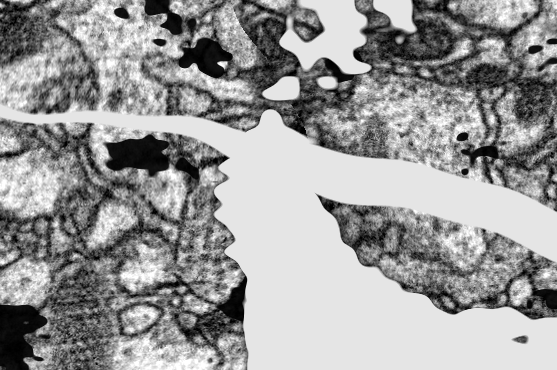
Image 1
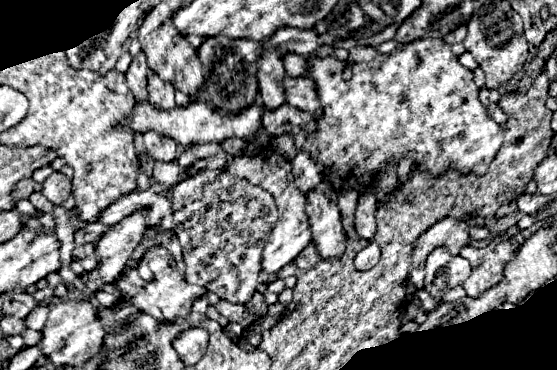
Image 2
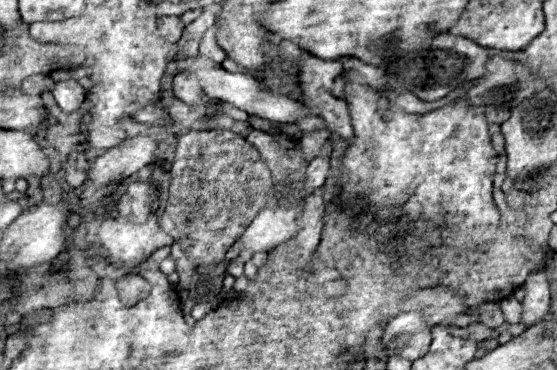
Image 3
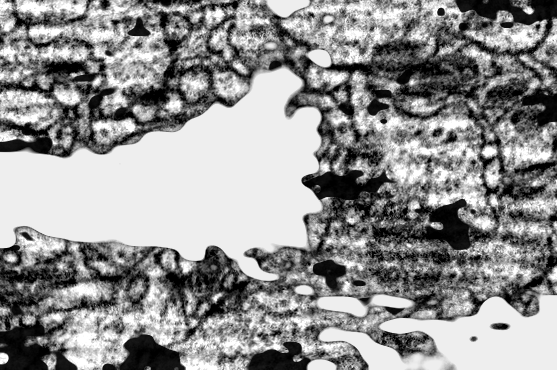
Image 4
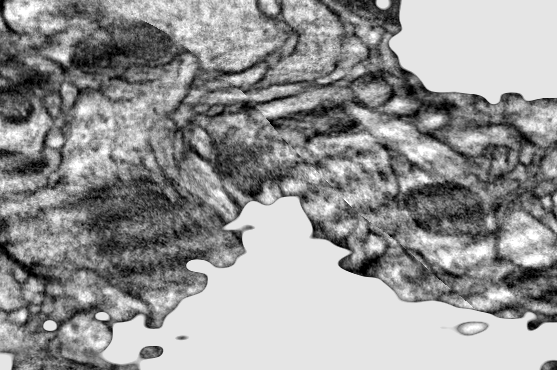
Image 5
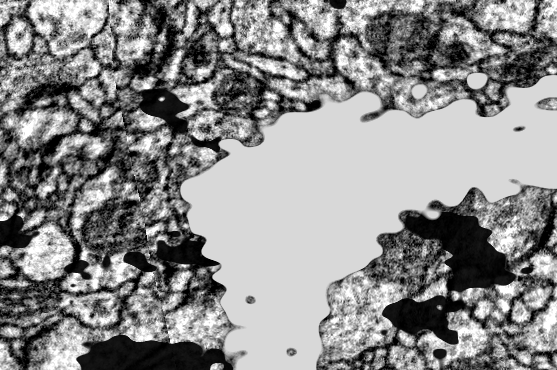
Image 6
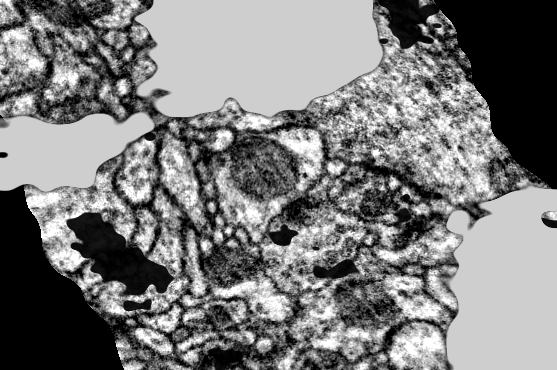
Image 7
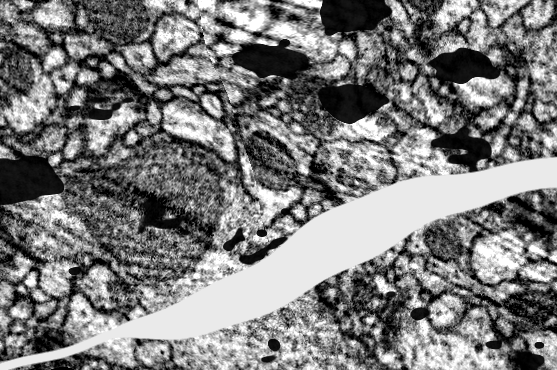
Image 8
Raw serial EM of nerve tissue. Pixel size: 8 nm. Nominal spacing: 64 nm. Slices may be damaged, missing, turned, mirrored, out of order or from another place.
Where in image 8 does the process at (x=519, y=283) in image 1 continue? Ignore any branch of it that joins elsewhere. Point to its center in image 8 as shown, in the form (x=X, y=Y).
(x=0, y=292)

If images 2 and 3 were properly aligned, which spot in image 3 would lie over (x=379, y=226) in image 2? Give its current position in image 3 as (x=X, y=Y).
(x=356, y=266)

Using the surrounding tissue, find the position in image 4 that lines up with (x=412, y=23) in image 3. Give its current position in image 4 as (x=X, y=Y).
(x=418, y=32)

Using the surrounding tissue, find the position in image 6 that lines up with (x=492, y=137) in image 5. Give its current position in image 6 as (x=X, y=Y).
(x=84, y=146)

